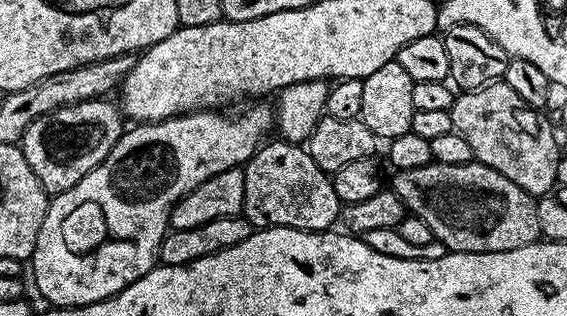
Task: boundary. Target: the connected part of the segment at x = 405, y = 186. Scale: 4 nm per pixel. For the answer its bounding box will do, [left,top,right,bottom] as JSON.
[389,162,540,252]

